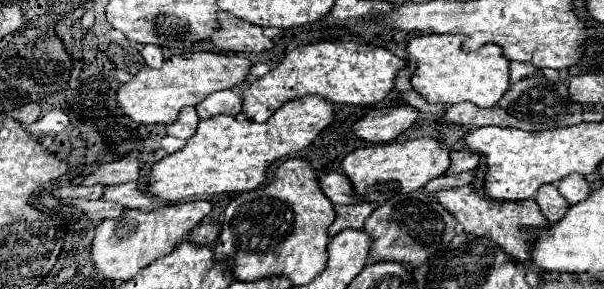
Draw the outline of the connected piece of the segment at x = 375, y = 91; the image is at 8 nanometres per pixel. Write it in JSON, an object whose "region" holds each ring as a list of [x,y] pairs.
{"region":[[[317,41],[291,51],[273,71],[243,91],[243,113],[255,123],[265,123],[283,103],[317,93],[333,103],[373,105],[383,101],[395,87],[395,75],[405,59],[383,47],[359,41]]]}

